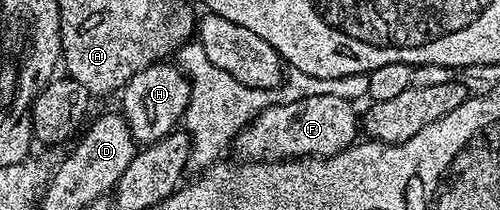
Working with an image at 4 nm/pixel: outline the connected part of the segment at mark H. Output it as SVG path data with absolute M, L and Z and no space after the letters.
M157 63L131 77L124 85L118 100L119 112L132 129L132 136L145 147L153 141L162 140L181 124L191 101L191 83L176 63Z

